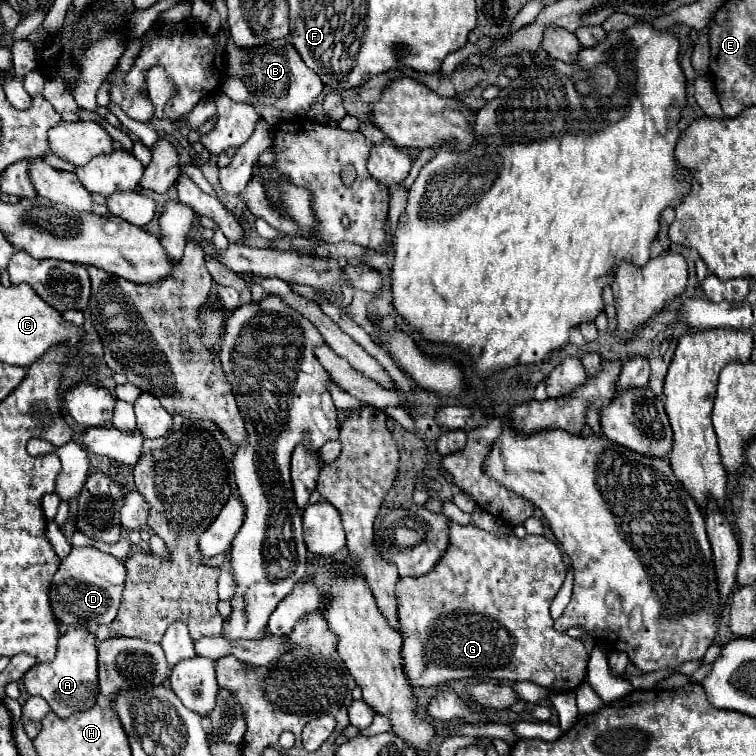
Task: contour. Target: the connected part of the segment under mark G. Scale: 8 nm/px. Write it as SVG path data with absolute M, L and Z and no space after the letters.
M450 520L450 546L444 552L444 556L440 558L440 562L436 562L436 566L424 574L424 576L416 576L416 578L400 578L396 588L398 588L398 618L400 618L400 626L404 632L404 646L402 646L402 658L404 658L404 672L410 680L410 684L414 688L428 688L434 684L444 684L448 680L458 680L458 678L494 678L494 680L512 680L512 682L534 682L542 688L546 688L550 694L556 692L572 692L576 690L584 680L586 680L586 666L588 666L588 652L584 648L584 644L580 640L570 638L564 632L558 632L554 628L554 620L550 616L550 602L554 600L554 596L558 594L558 590L564 584L566 578L566 564L562 560L562 554L558 550L558 546L550 540L546 540L544 536L526 536L526 538L516 538L514 534L510 536L496 536L490 534L482 528L476 528L474 524L456 524Z

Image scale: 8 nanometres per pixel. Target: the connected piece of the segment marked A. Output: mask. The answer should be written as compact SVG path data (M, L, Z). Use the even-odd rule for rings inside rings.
M68 628L60 640L56 658L52 662L36 664L24 674L24 686L30 696L46 698L52 712L66 720L76 712L90 710L98 698L98 652L96 652L96 638L84 628Z

